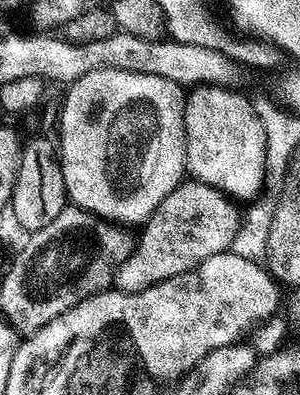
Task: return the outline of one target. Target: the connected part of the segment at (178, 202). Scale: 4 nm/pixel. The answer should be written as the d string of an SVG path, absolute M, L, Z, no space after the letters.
M192 178L171 190L155 215L145 222L129 257L117 267L113 279L116 291L142 292L207 262L207 258L215 258L215 254L230 251L243 217L233 204L236 203L220 189Z

